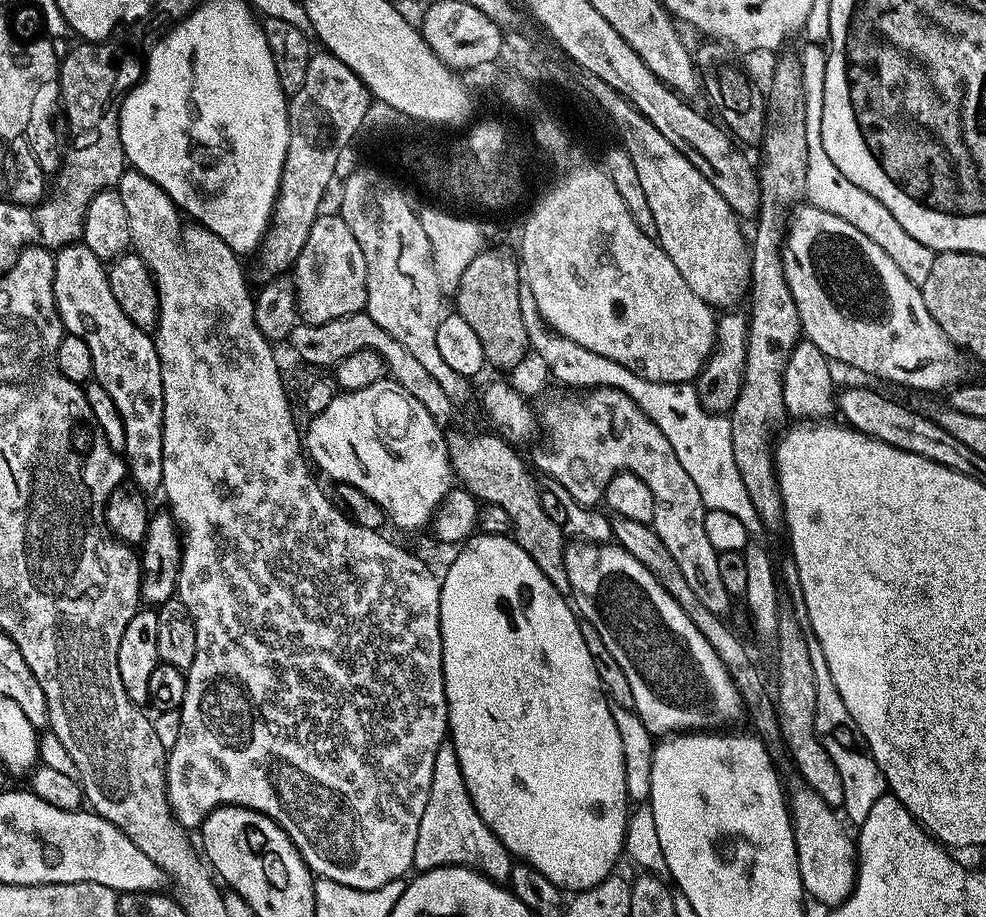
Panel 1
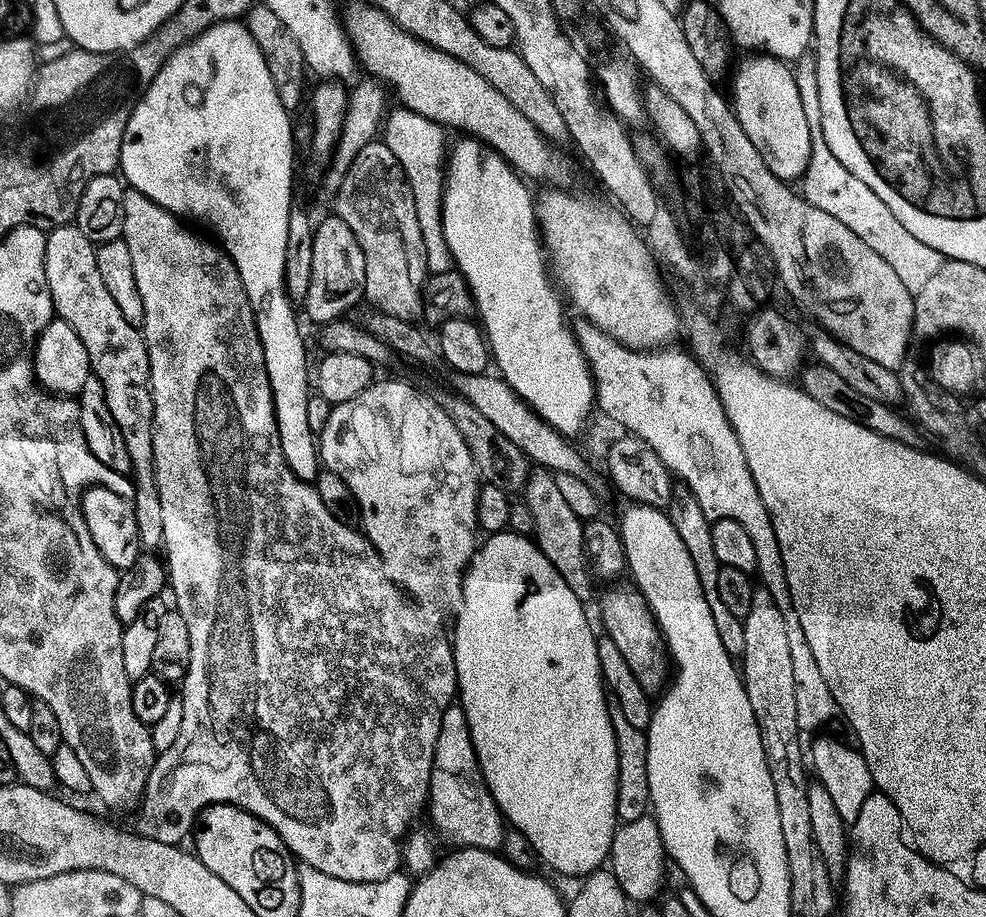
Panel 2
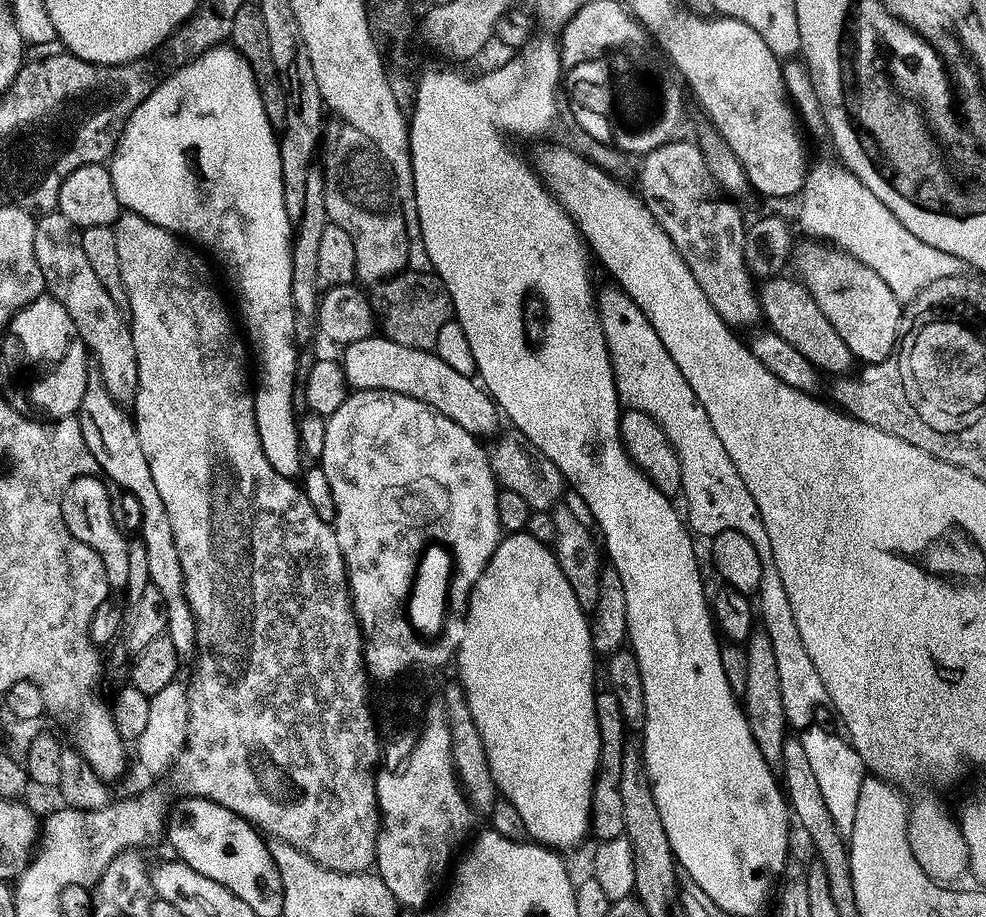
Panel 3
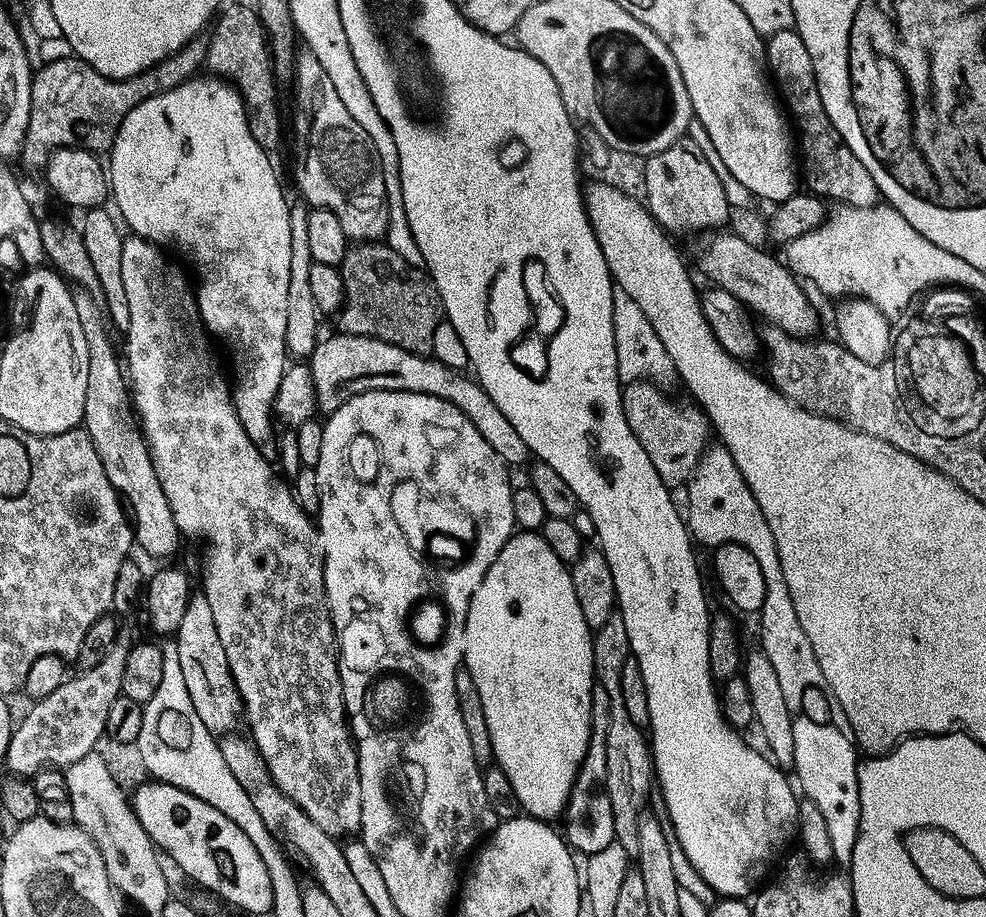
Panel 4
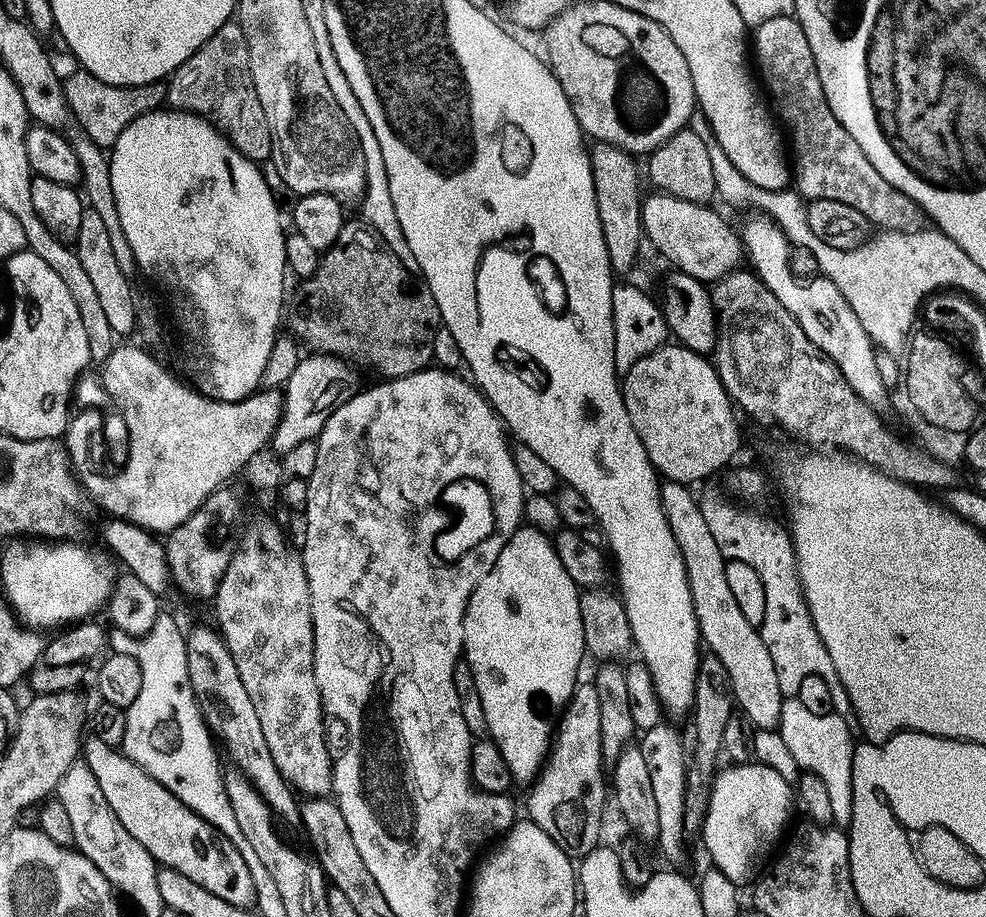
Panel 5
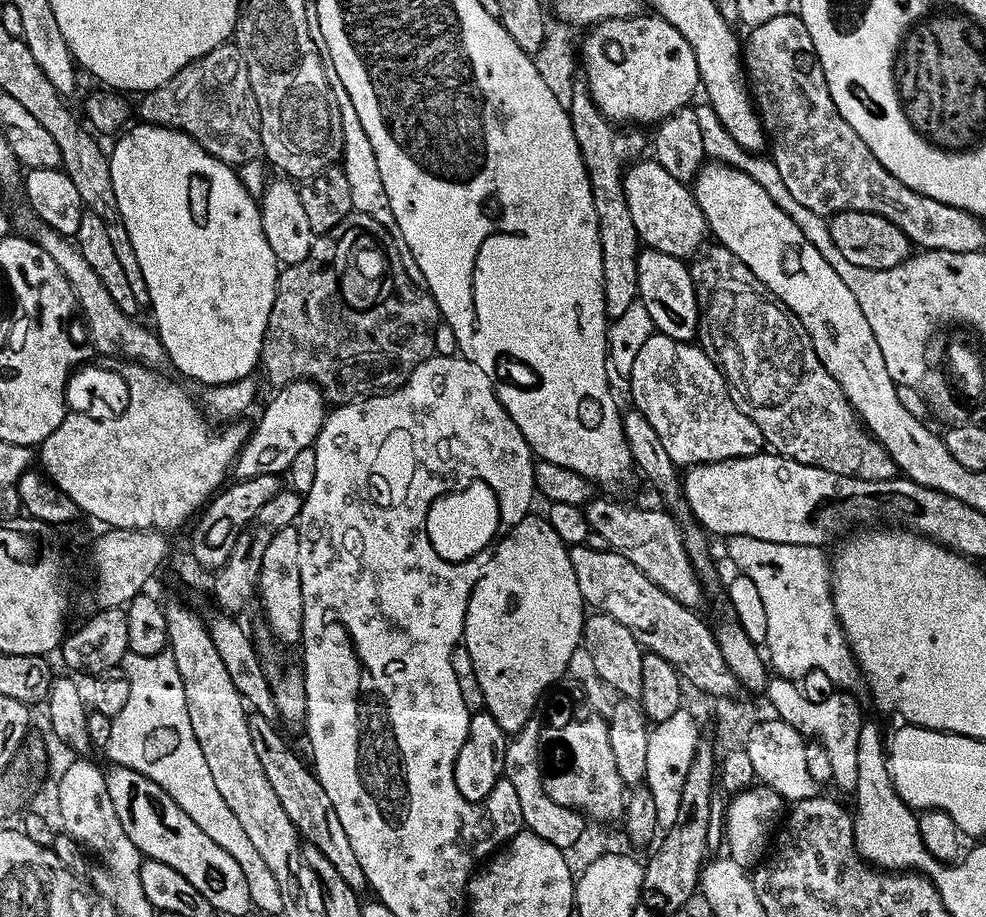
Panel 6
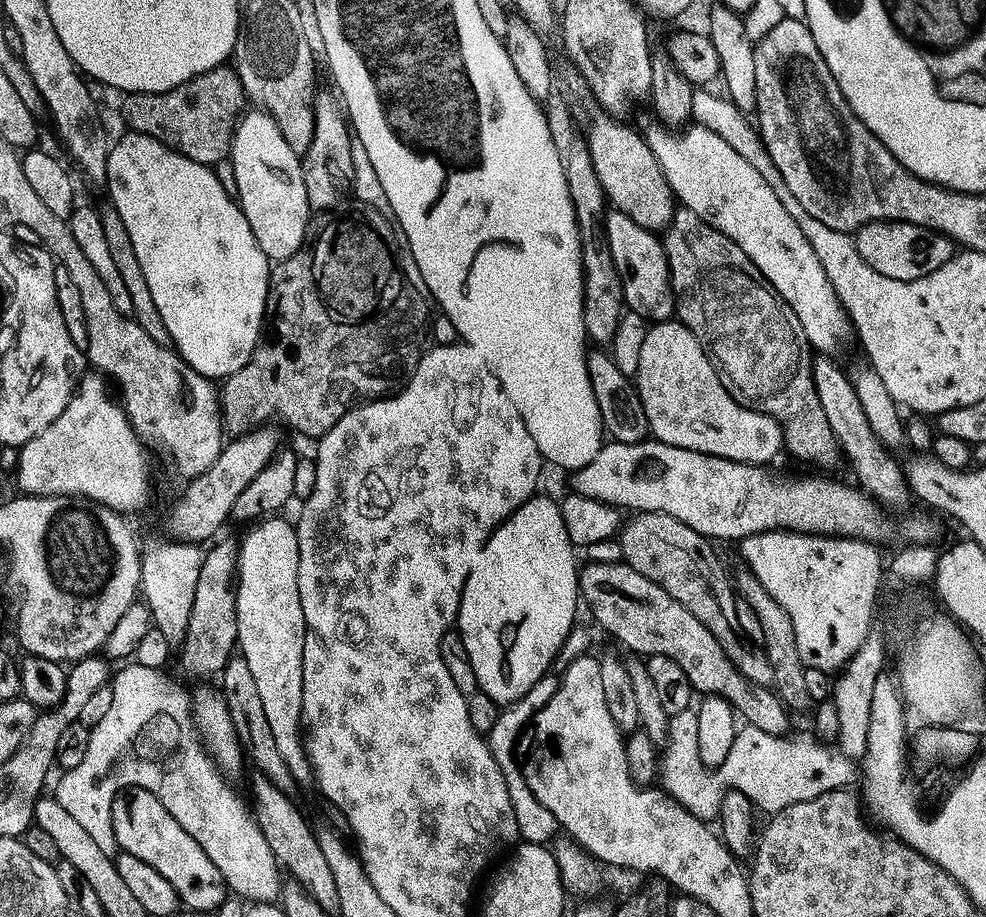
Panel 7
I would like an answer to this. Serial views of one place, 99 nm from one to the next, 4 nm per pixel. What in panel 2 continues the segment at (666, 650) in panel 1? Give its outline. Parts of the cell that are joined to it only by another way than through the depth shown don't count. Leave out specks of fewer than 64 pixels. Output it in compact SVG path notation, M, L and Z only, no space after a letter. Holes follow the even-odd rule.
M628 582L605 588L608 589L600 596L600 620L604 623L603 631L610 638L614 638L618 654L626 658L627 665L630 666L630 670L634 670L644 691L649 694L659 693L670 676L670 657L666 651L664 637L660 635L660 627L652 617L652 611L644 601L644 595L639 588Z

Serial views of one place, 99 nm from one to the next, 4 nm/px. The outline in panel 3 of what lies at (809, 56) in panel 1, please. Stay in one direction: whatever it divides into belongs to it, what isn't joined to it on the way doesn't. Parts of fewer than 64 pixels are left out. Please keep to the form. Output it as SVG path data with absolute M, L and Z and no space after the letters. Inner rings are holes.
M820 160L816 164L815 161L804 177L804 187L799 193L799 200L800 224L812 235L809 237L819 238L843 252L849 252L854 258L858 258L858 262L870 266L870 270L881 276L886 286L890 286L890 290L894 290L894 294L902 302L910 302L922 289L930 286L930 282L938 278L965 275L966 265L962 258L946 254L946 250L938 250L938 246L929 246L928 243L922 242L922 238L914 238L914 234L910 234L910 230L906 230L906 226L902 226L902 222L898 222L898 218L894 218L894 214L890 214L890 210L882 206L882 202L878 202L878 198L874 198L870 190L866 190L860 179L839 162L831 164L828 160Z

